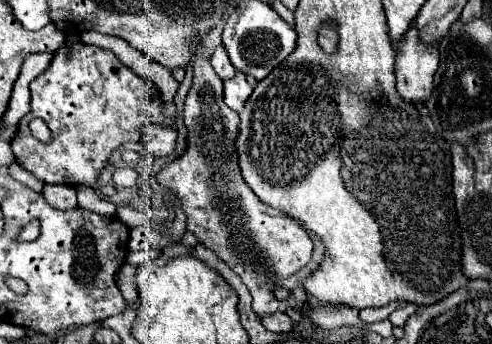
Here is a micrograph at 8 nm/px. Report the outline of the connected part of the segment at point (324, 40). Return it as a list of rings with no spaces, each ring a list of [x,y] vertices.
[[[324,22],[318,30],[318,44],[326,54],[334,54],[338,50],[338,24],[336,22]]]

